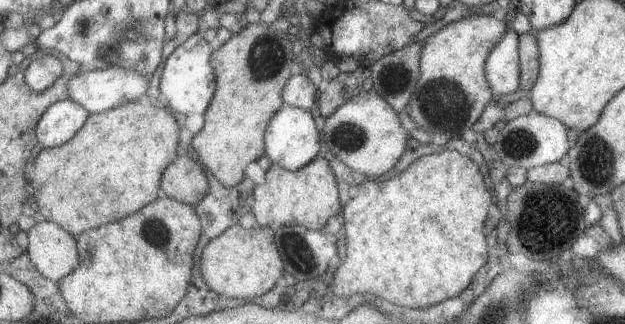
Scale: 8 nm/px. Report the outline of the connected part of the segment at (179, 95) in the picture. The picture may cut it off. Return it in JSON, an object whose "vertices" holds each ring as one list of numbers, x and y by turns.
{"vertices":[[199,31,168,56,162,72,161,89,163,95,167,96,171,111,185,115,189,113,205,115,218,90,218,75,212,64,213,53,211,43,205,41,203,33]]}

